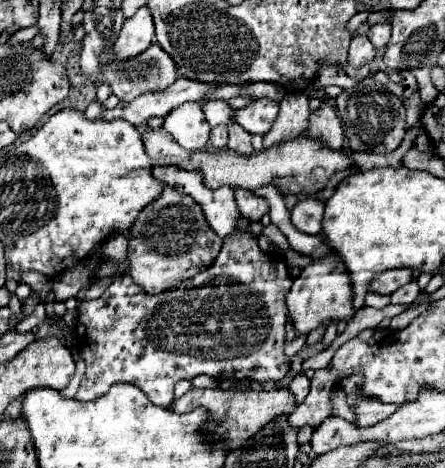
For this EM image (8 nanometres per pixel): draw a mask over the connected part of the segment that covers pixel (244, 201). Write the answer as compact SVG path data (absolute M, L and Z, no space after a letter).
M237 189L235 191L235 201L237 201L239 213L243 217L247 217L249 221L261 221L261 217L269 211L267 201L257 197L255 193L251 193L247 189Z

